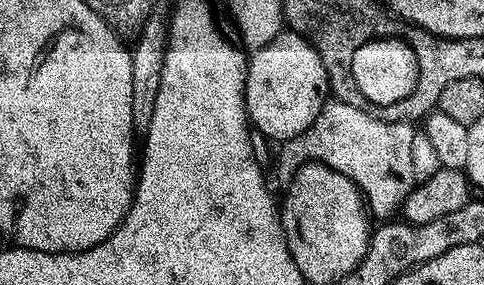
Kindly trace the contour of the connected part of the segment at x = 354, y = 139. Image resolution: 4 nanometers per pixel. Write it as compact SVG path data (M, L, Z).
M329 99L307 131L295 135L295 139L280 142L278 149L281 150L275 153L277 177L281 183L287 183L304 165L317 161L351 179L361 190L368 212L374 218L389 219L400 210L415 184L411 167L414 132L414 126L408 121L375 119L367 115L367 111L359 111L359 107Z

